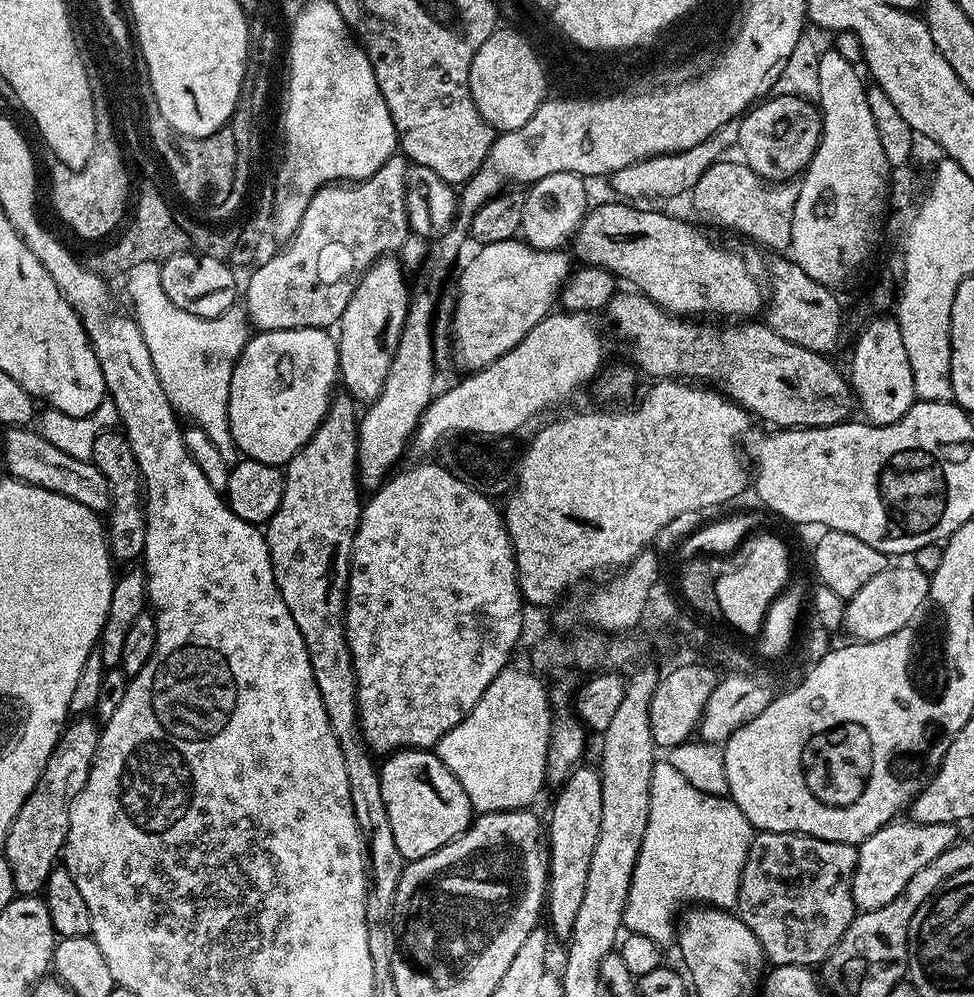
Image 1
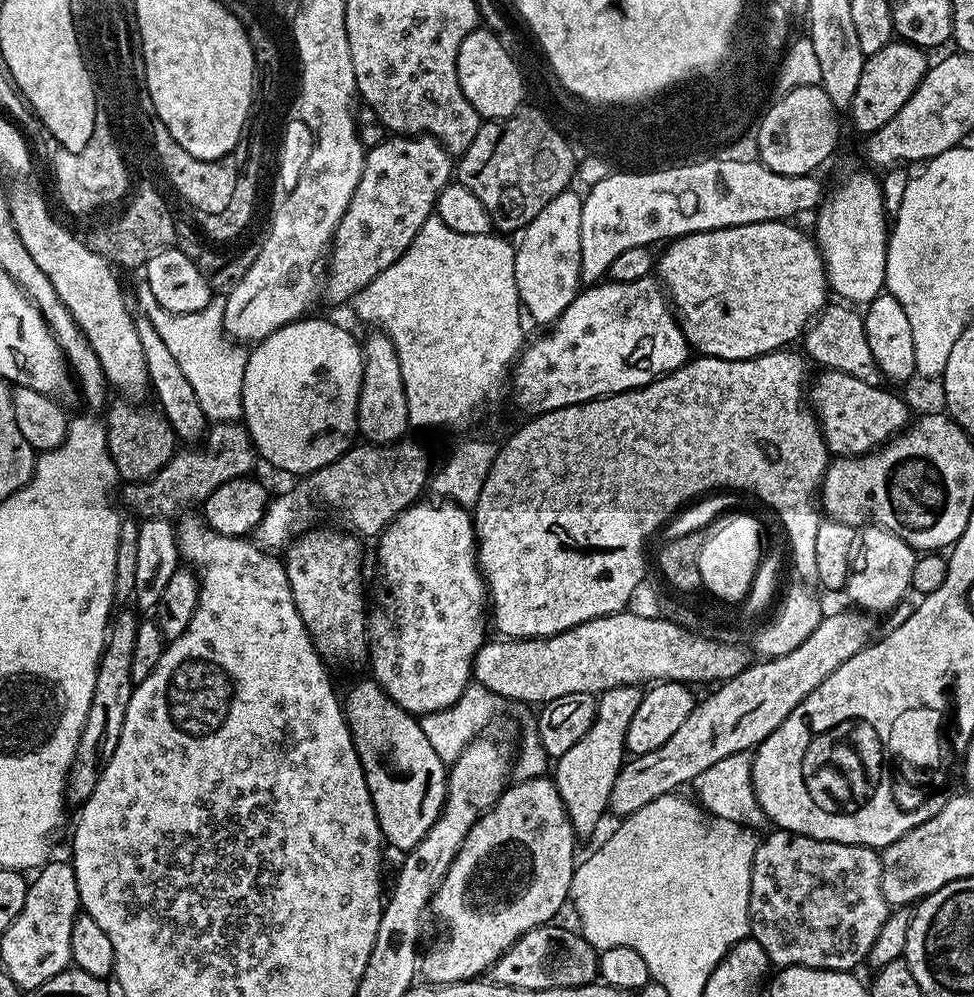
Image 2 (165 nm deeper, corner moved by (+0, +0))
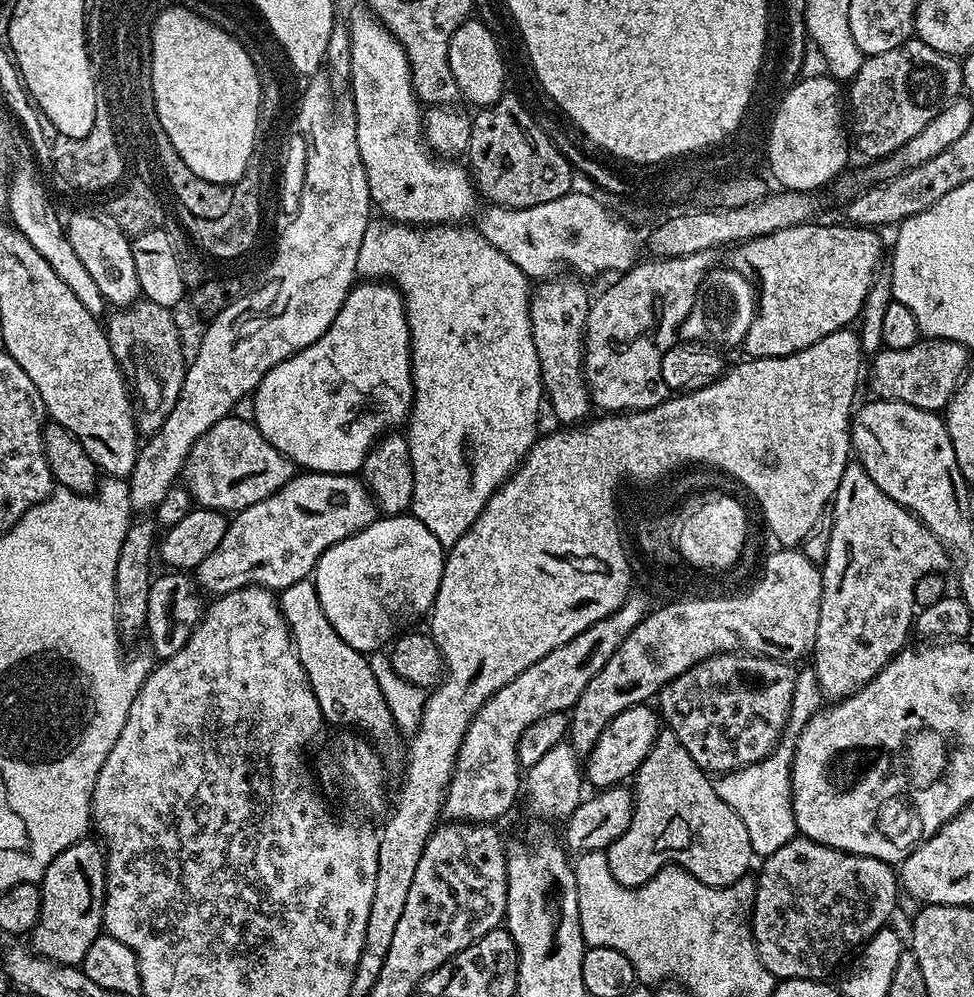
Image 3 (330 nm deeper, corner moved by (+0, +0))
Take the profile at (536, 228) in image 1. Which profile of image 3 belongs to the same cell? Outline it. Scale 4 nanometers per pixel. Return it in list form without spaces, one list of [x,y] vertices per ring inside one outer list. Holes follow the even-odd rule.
[[[557,275],[537,283],[528,302],[530,330],[534,350],[538,350],[546,404],[564,426],[579,425],[590,416],[590,397],[584,383],[584,331],[588,325],[590,295],[579,283],[583,284],[571,275]]]

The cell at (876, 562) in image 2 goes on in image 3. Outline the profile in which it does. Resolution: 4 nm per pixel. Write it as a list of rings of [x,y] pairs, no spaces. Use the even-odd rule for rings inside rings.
[[[850,462],[846,470],[842,470],[842,482],[838,482],[830,511],[830,550],[822,565],[824,589],[810,664],[817,672],[822,696],[839,702],[872,681],[909,643],[908,632],[910,636],[914,628],[914,612],[910,607],[914,605],[914,586],[918,586],[918,578],[931,572],[947,573],[950,557],[944,543],[921,520],[878,490],[874,478],[866,474],[859,462]]]

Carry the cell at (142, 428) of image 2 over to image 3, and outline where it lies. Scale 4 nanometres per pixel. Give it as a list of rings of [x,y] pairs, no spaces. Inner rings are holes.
[[[139,299],[127,308],[116,308],[113,316],[109,315],[106,320],[106,331],[110,350],[120,367],[120,373],[128,381],[130,395],[132,398],[132,413],[136,415],[136,431],[141,437],[153,436],[170,418],[170,410],[174,410],[174,402],[178,402],[178,394],[182,390],[184,381],[184,369],[186,367],[186,356],[184,360],[184,344],[180,341],[180,328],[176,325],[173,309],[166,306],[158,306],[146,299]]]

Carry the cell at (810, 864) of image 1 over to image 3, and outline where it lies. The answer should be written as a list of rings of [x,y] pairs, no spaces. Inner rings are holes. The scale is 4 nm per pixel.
[[[795,838],[786,842],[780,850],[774,851],[769,856],[763,857],[760,868],[760,877],[755,877],[755,896],[750,909],[750,927],[752,929],[752,940],[756,944],[756,953],[762,962],[762,966],[777,981],[782,980],[824,980],[832,972],[832,967],[847,954],[848,951],[859,949],[868,943],[873,934],[879,928],[885,927],[896,908],[896,888],[898,892],[898,872],[893,865],[882,862],[878,858],[869,856],[855,856],[849,852],[843,852],[837,848],[831,848],[825,844],[819,844],[813,840]]]

